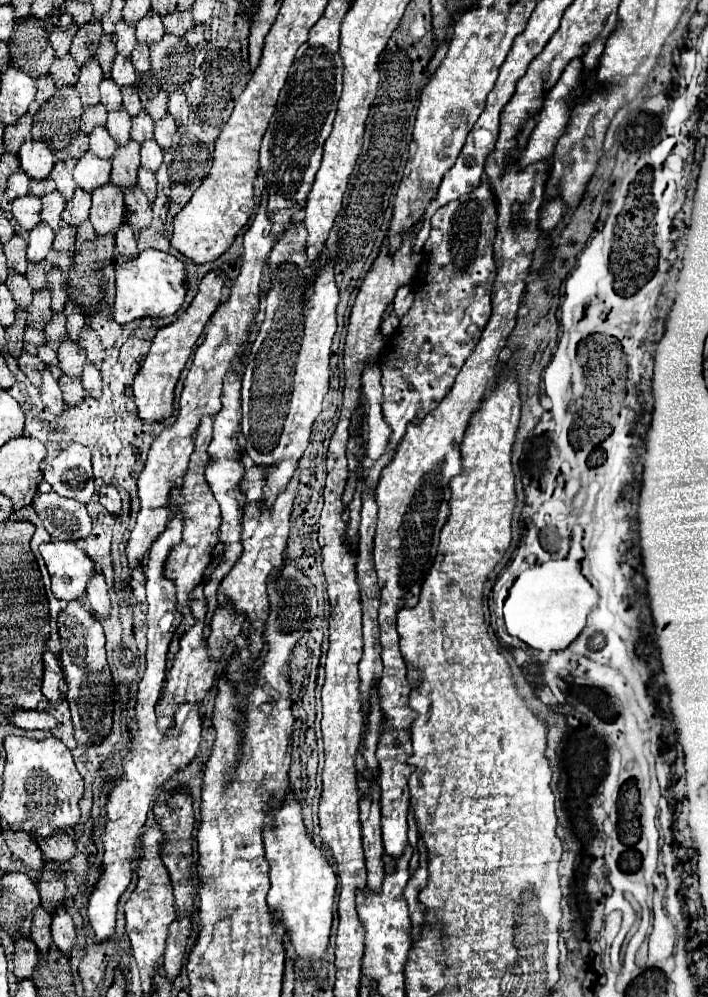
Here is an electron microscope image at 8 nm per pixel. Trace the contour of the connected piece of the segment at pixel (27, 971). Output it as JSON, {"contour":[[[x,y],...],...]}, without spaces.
{"contour":[[[17,938],[15,940],[15,956],[13,956],[13,972],[15,976],[21,978],[29,978],[35,964],[37,964],[37,946],[31,938]]]}

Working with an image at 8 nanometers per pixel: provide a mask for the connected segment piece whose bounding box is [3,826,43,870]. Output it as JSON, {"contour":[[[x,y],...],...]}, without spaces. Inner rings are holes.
{"contour":[[[3,826],[3,838],[11,850],[11,854],[21,860],[27,868],[41,870],[43,868],[43,854],[37,846],[37,842],[23,830],[11,830]]]}

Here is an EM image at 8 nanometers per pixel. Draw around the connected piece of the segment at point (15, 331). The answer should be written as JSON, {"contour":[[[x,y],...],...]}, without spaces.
{"contour":[[[17,308],[17,314],[15,314],[15,322],[13,326],[7,328],[7,348],[13,356],[19,356],[21,354],[21,346],[23,346],[23,330],[25,330],[25,318],[27,318],[27,310],[21,310]]]}

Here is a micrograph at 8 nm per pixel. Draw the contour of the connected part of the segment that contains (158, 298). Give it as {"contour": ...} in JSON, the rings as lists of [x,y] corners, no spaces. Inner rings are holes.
{"contour":[[[143,250],[137,258],[121,262],[115,266],[115,282],[117,282],[117,294],[113,304],[113,318],[119,324],[127,324],[135,318],[155,316],[155,318],[167,318],[173,316],[185,298],[185,264],[177,260],[175,256],[161,252],[161,250]]]}

